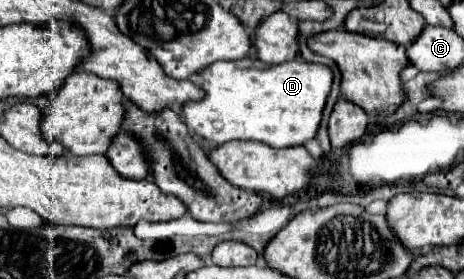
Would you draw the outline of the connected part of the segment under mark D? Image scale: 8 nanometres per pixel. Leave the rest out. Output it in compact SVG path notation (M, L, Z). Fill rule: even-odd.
M254 58L236 62L214 62L198 72L204 98L186 102L182 116L188 128L214 146L228 140L258 140L274 148L300 146L316 136L322 108L330 94L332 70L324 64L292 60L264 64Z

